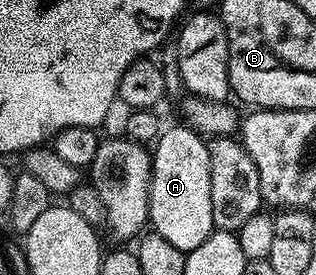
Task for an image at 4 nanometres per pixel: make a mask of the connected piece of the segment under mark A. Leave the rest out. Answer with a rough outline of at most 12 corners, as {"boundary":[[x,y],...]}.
{"boundary":[[206,139],[151,150],[148,225],[188,252],[214,231]]}

